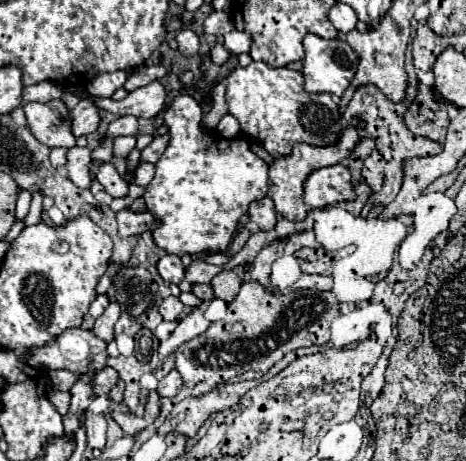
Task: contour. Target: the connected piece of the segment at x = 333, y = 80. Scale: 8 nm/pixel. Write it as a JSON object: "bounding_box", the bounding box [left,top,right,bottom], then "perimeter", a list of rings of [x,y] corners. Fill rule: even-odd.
{"bounding_box":[304,34,358,96],"perimeter":[[[308,34],[304,38],[304,50],[306,50],[306,58],[304,58],[304,80],[306,80],[306,92],[328,92],[334,96],[342,96],[344,90],[350,86],[352,76],[356,74],[358,68],[358,56],[356,52],[340,40],[324,40],[316,34]]]}

